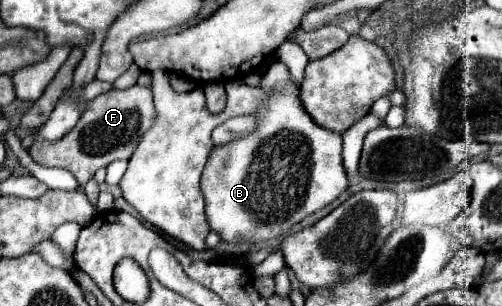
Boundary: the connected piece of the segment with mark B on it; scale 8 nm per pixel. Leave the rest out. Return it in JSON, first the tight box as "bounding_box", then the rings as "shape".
{"bounding_box":[202,61,348,243],"shape":[[[274,61],[264,73],[260,87],[278,89],[278,95],[270,97],[256,113],[260,117],[260,127],[242,139],[216,147],[204,169],[202,193],[206,199],[208,225],[228,243],[274,239],[286,233],[306,215],[332,203],[348,187],[348,175],[342,163],[342,135],[316,125],[300,105],[298,87],[288,81],[288,67],[282,61]]]}

